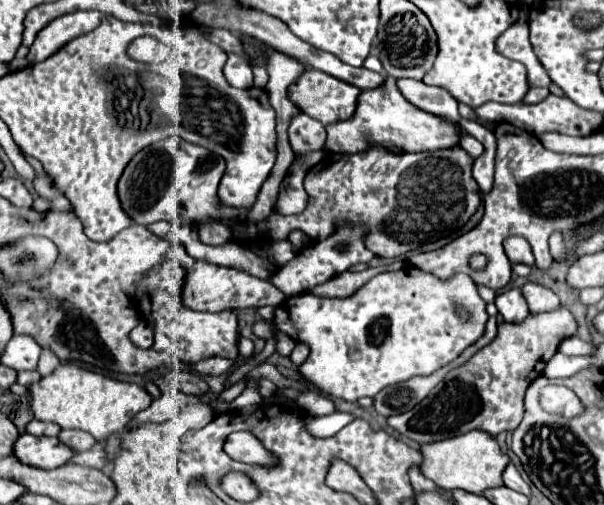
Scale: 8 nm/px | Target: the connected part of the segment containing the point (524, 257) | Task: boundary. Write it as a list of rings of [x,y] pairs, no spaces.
[[[519,236],[507,238],[507,240],[503,242],[503,246],[505,246],[505,254],[507,254],[507,258],[509,258],[511,262],[523,262],[523,264],[527,264],[527,266],[531,266],[531,264],[535,262],[535,258],[533,258],[533,254],[531,254],[531,246],[529,246],[525,240],[521,240]]]

